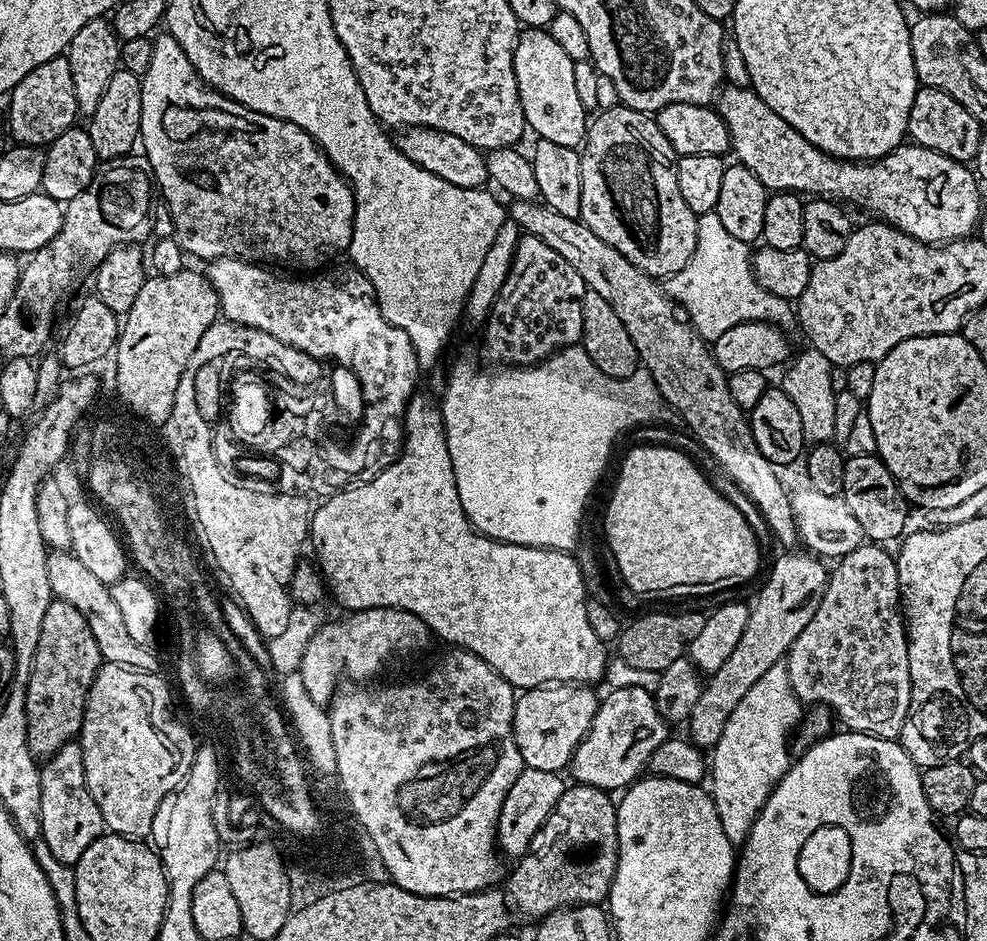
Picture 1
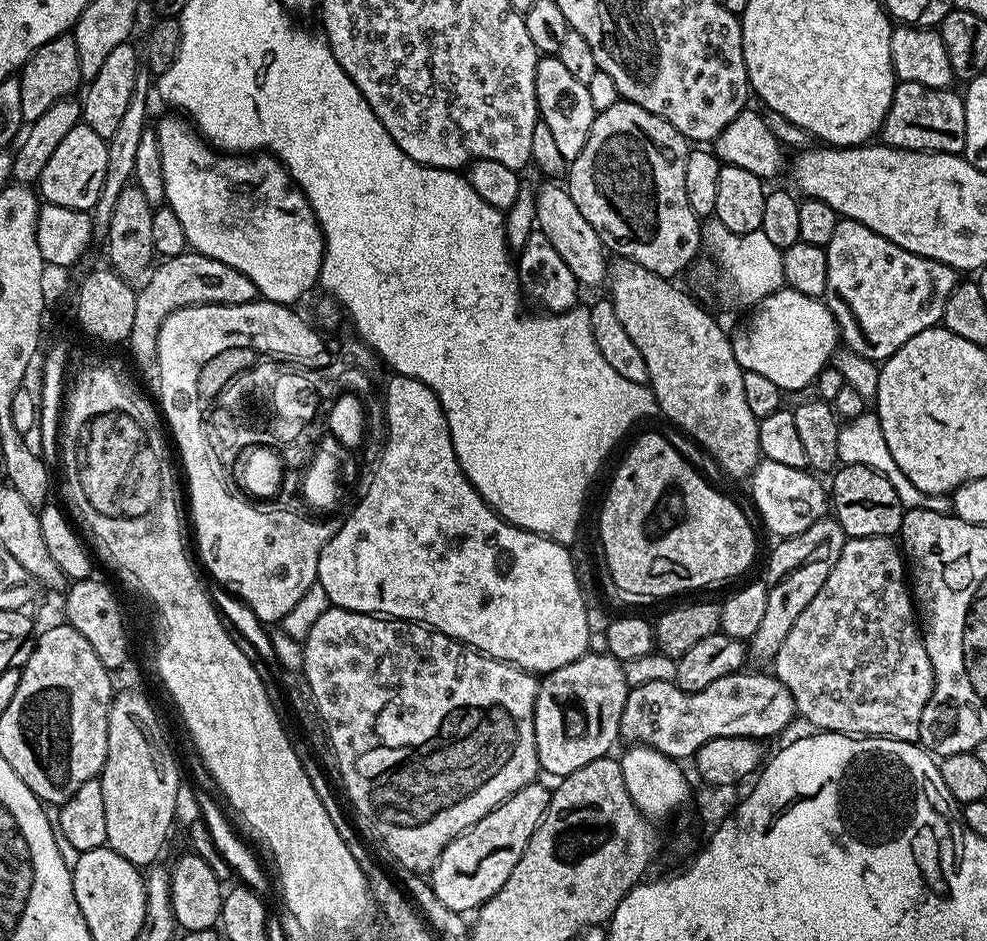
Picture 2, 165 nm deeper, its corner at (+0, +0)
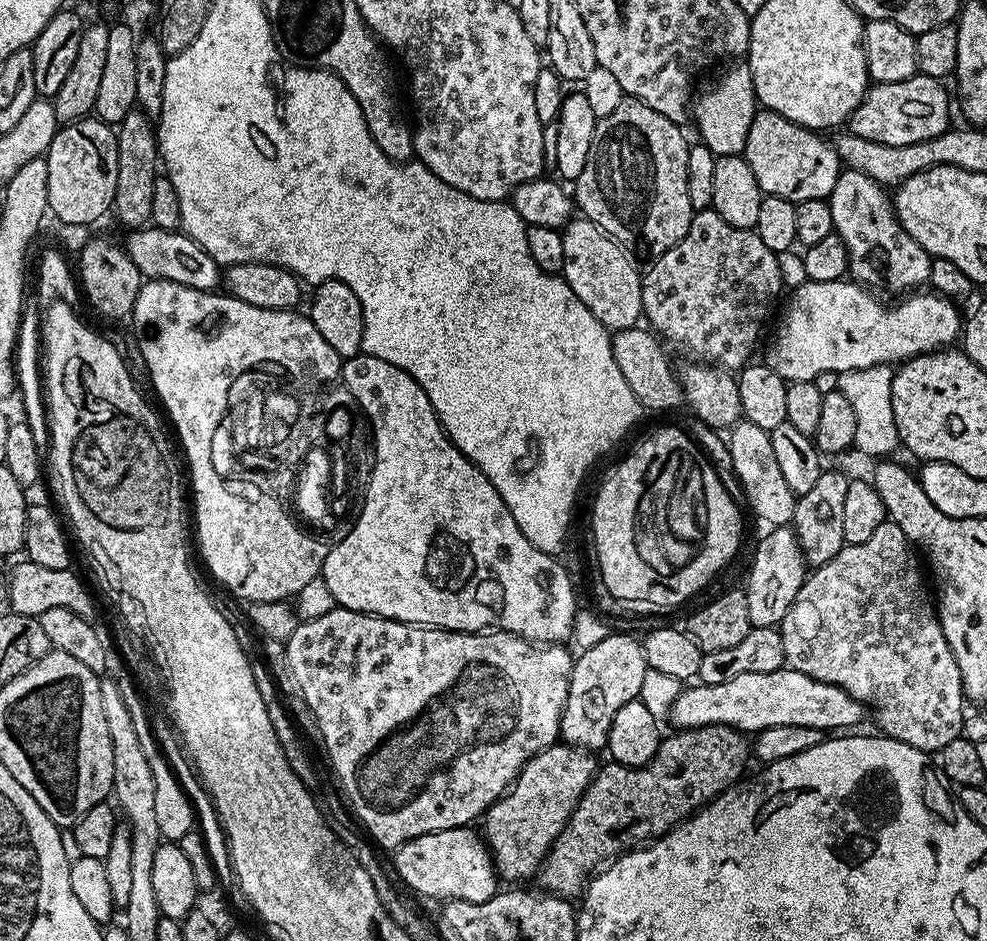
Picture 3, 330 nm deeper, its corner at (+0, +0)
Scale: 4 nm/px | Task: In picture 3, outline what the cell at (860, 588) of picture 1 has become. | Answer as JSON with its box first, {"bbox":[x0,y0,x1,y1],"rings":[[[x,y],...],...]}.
{"bbox":[778,518,964,754],"rings":[[[886,518],[866,542],[857,544],[845,544],[844,548],[830,562],[826,562],[822,567],[815,569],[805,579],[801,589],[798,590],[797,597],[785,614],[785,618],[778,625],[780,637],[782,638],[782,650],[784,651],[784,662],[787,667],[798,670],[818,682],[830,682],[846,694],[850,694],[860,704],[867,706],[876,715],[876,724],[883,735],[889,736],[892,740],[901,740],[910,746],[914,746],[920,752],[929,754],[940,753],[949,742],[961,739],[964,728],[964,683],[958,670],[958,662],[950,650],[950,642],[946,642],[946,634],[942,634],[942,626],[938,615],[937,605],[934,603],[934,596],[928,593],[928,584],[924,581],[924,572],[920,569],[920,560],[917,549],[908,540],[906,534],[902,532],[902,527],[896,525],[892,519]]]}

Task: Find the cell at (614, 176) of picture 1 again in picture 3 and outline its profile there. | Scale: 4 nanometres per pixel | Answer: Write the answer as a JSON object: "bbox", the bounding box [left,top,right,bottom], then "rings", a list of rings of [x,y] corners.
{"bbox":[574,98,694,262],"rings":[[[626,98],[618,106],[618,110],[614,110],[610,114],[600,116],[599,119],[597,119],[594,138],[590,146],[590,154],[586,158],[586,166],[582,170],[582,174],[578,174],[578,178],[574,182],[574,188],[576,188],[576,192],[574,191],[574,204],[582,213],[582,216],[596,223],[608,236],[616,240],[624,251],[636,258],[641,256],[645,262],[660,256],[666,250],[670,250],[670,246],[674,246],[678,243],[686,234],[686,230],[690,226],[694,215],[694,210],[690,206],[690,194],[686,190],[686,158],[688,157],[690,140],[687,140],[680,132],[683,132],[681,125],[670,122],[670,118],[658,114],[658,110],[646,106],[640,100]]]}

